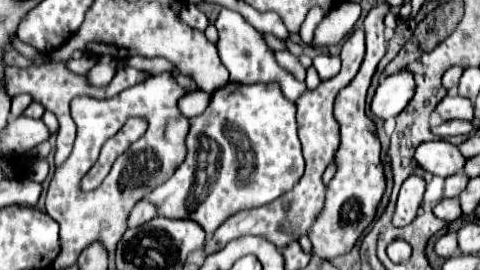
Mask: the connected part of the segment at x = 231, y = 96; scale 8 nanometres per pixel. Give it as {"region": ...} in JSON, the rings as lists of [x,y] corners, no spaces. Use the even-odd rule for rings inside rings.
{"region":[[[278,82],[268,84],[226,84],[218,92],[212,94],[212,102],[204,114],[194,116],[190,120],[190,134],[186,138],[188,156],[176,168],[176,172],[152,194],[146,196],[148,202],[158,206],[158,214],[166,218],[188,218],[198,222],[204,232],[212,234],[226,218],[236,214],[238,210],[264,206],[288,190],[304,174],[304,158],[300,150],[300,140],[296,134],[296,106],[286,100]]]}

